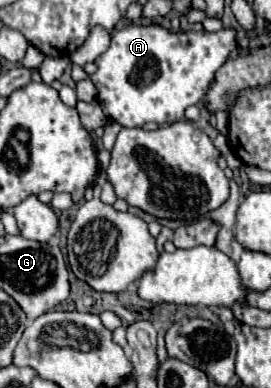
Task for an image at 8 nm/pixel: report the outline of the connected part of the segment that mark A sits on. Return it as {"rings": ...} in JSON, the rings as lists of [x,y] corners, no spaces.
{"rings":[[[130,24],[122,30],[116,30],[112,34],[110,48],[96,58],[98,70],[90,76],[98,90],[98,102],[104,110],[104,114],[128,128],[140,128],[146,122],[156,122],[160,126],[172,124],[184,118],[184,110],[192,104],[198,104],[206,90],[210,88],[216,70],[226,62],[230,50],[236,48],[236,32],[234,30],[220,30],[216,34],[208,32],[168,32],[166,28],[158,24],[148,26],[136,26]]]}

